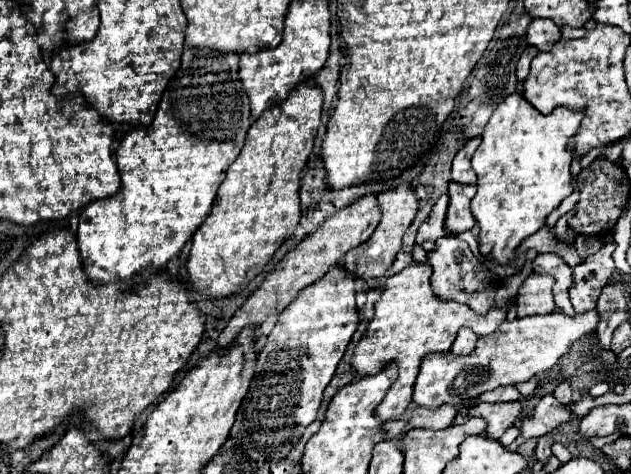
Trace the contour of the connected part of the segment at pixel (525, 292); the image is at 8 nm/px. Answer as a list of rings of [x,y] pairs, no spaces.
[[[530,274],[524,280],[524,284],[520,286],[520,292],[516,298],[518,318],[550,314],[556,308],[554,298],[552,298],[552,284],[554,284],[554,280],[550,276]]]

